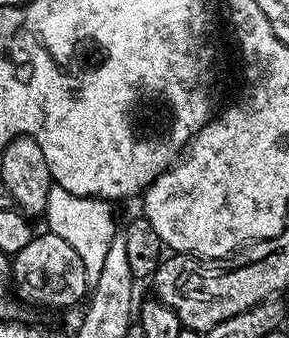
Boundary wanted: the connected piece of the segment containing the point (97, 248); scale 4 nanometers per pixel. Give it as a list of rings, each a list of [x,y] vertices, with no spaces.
[[[51,185],[48,192],[48,204],[44,221],[49,233],[60,236],[69,246],[76,248],[80,261],[84,263],[87,283],[93,284],[100,276],[100,268],[104,268],[104,256],[108,256],[108,248],[112,248],[112,240],[116,233],[114,227],[114,210],[105,198],[85,198],[72,196],[72,192],[64,192],[64,188]]]

